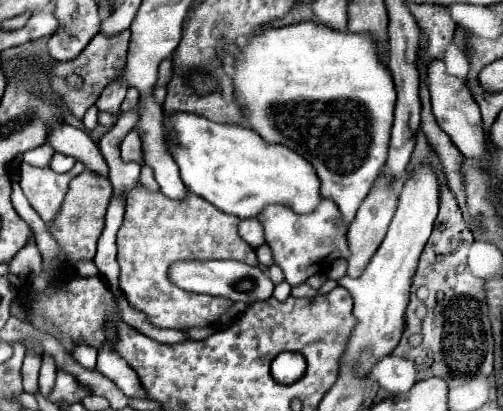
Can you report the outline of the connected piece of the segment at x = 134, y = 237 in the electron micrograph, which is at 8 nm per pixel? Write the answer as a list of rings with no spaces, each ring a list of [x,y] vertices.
[[[140,182],[128,192],[124,222],[118,230],[120,290],[128,304],[144,312],[156,328],[206,328],[216,324],[234,302],[204,294],[188,294],[168,280],[170,264],[178,260],[240,260],[258,266],[256,252],[238,234],[240,218],[214,208],[208,200],[186,192],[182,200],[170,200],[150,192]]]

